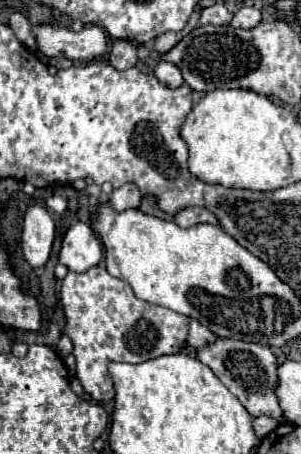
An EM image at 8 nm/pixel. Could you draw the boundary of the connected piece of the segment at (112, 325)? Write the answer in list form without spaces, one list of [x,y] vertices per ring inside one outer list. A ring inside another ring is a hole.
[[[103,264],[83,274],[69,272],[63,280],[61,304],[67,318],[65,334],[75,346],[77,378],[91,400],[99,404],[107,404],[115,396],[107,372],[109,362],[141,364],[163,354],[175,354],[187,344],[187,316],[137,298],[129,284],[111,276]]]

